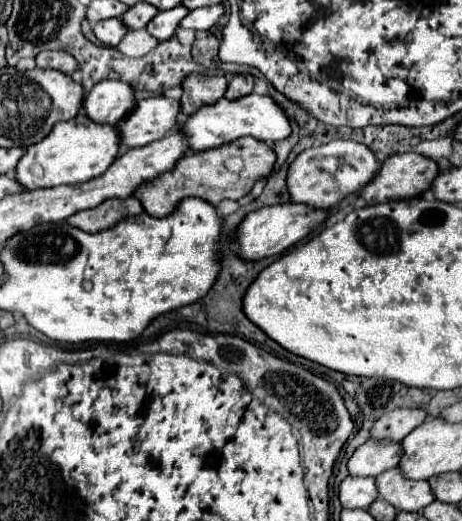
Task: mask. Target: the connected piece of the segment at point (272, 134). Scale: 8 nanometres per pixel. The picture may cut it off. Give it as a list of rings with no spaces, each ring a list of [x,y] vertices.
[[[245,95],[241,99],[229,101],[229,99],[219,99],[213,105],[203,105],[197,113],[189,115],[185,123],[179,127],[181,133],[185,133],[187,145],[191,151],[205,151],[211,147],[219,147],[223,143],[235,141],[237,137],[255,137],[263,143],[275,143],[291,133],[291,125],[283,109],[269,97],[269,95]]]

